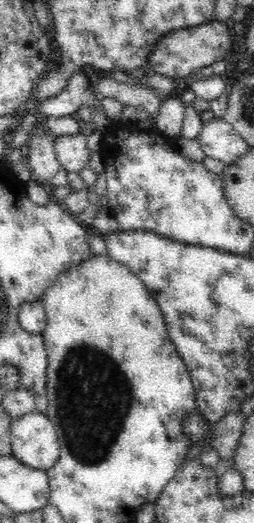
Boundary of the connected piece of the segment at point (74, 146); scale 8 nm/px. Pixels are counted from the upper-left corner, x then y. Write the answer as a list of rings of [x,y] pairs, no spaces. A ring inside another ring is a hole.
[[[79,130],[73,135],[60,135],[55,138],[54,150],[62,171],[80,173],[89,163],[90,153],[86,139],[89,132]]]

